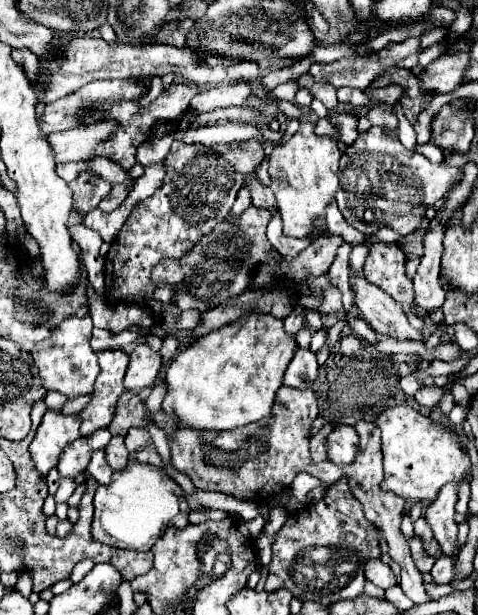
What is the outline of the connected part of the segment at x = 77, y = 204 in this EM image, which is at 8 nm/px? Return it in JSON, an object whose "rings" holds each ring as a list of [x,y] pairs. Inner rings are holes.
{"rings":[[[83,171],[77,179],[69,183],[69,187],[73,192],[73,207],[71,207],[71,215],[69,215],[69,227],[73,227],[73,225],[83,221],[83,217],[89,209],[97,207],[97,203],[109,193],[112,185],[109,181],[101,179],[99,175],[95,175],[93,171]]]}

